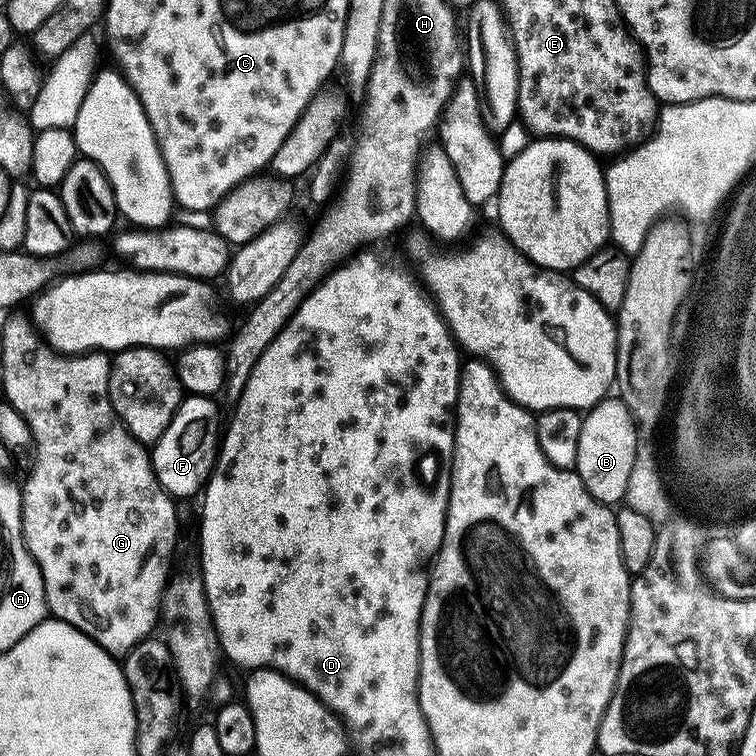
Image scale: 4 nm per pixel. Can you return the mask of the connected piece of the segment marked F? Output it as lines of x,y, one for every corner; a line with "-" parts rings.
185,395
180,409
174,414
170,426
151,445
152,468
168,495
173,498
192,498
208,483
213,468
216,467
218,449
222,443
222,420
216,409
215,399
207,396

